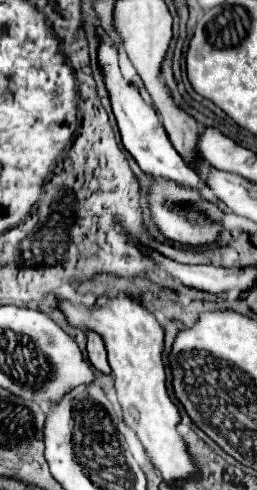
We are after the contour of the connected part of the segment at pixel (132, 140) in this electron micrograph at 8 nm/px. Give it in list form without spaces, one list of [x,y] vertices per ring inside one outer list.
[[[101,28],[97,30],[97,36],[99,36],[97,64],[99,64],[99,70],[103,74],[105,88],[109,92],[111,108],[113,108],[113,114],[117,118],[117,126],[119,126],[125,150],[135,158],[135,162],[139,164],[139,168],[143,172],[153,174],[157,178],[175,180],[175,182],[179,182],[183,186],[201,190],[205,196],[211,196],[209,188],[201,182],[201,178],[195,172],[191,172],[191,168],[185,164],[185,160],[173,148],[173,144],[169,144],[169,138],[165,136],[165,130],[159,126],[159,118],[157,118],[157,112],[153,110],[153,106],[149,106],[149,102],[141,96],[139,88],[133,82],[123,78],[121,68],[119,68],[119,48],[107,38],[107,34]]]

